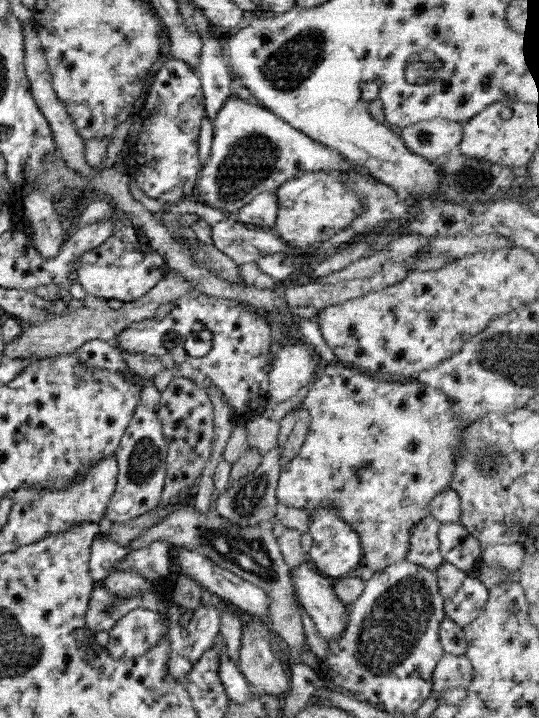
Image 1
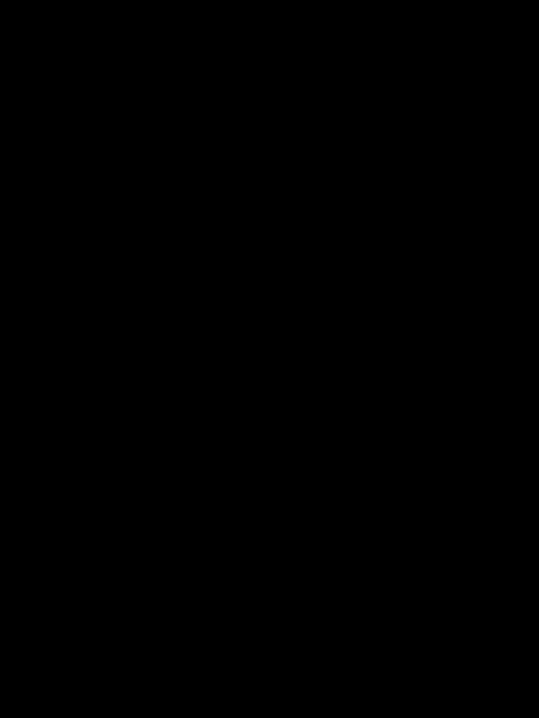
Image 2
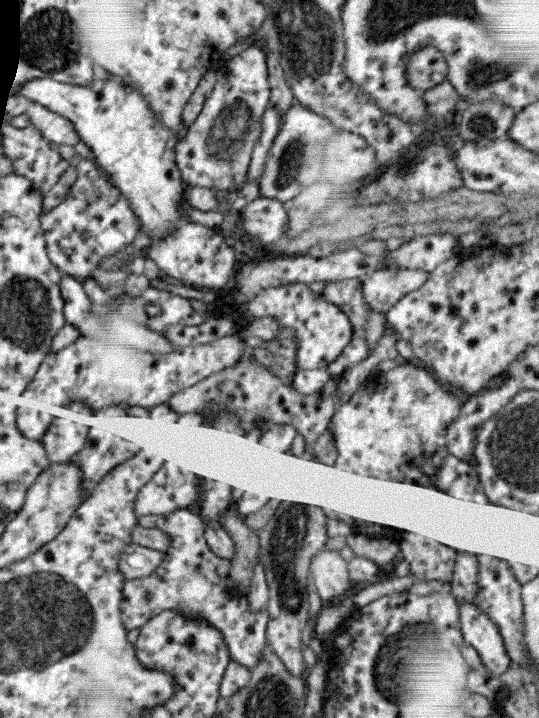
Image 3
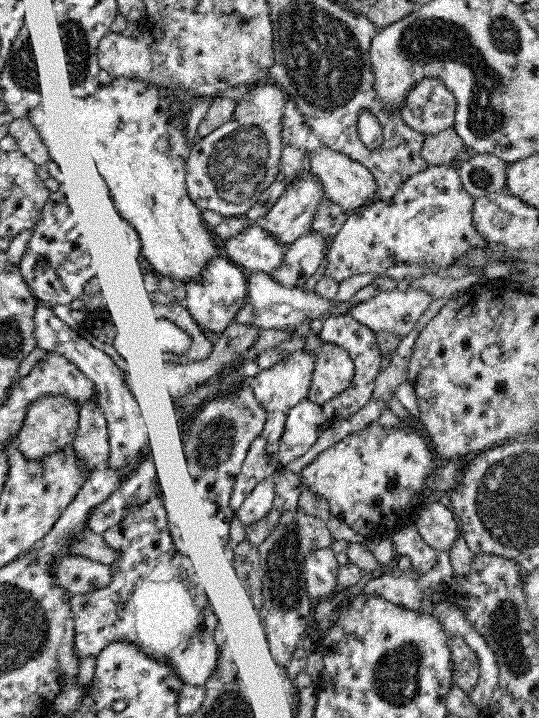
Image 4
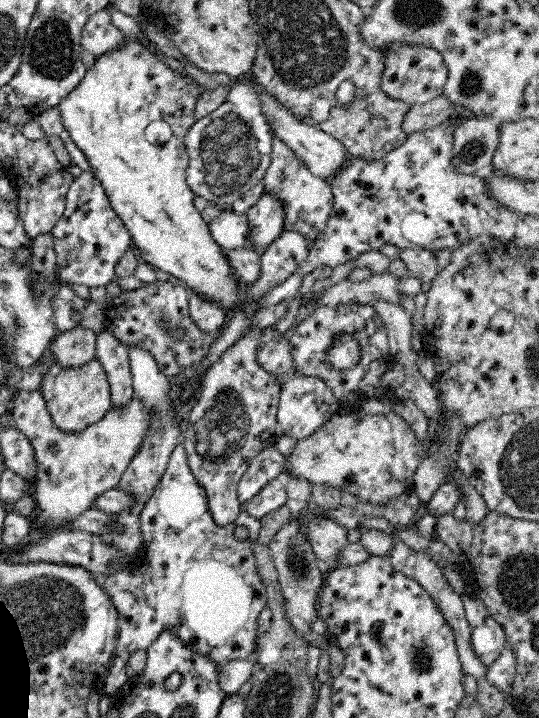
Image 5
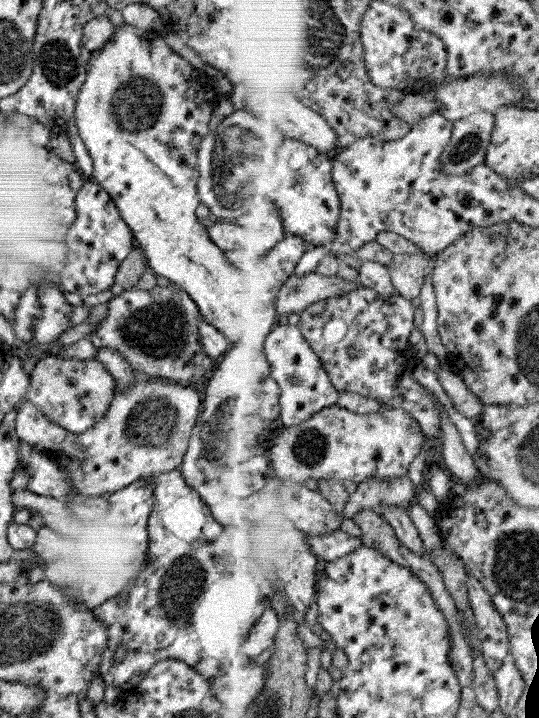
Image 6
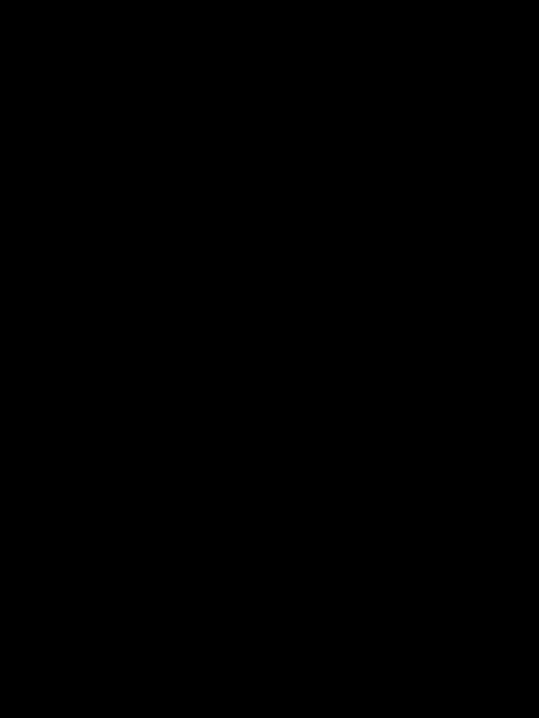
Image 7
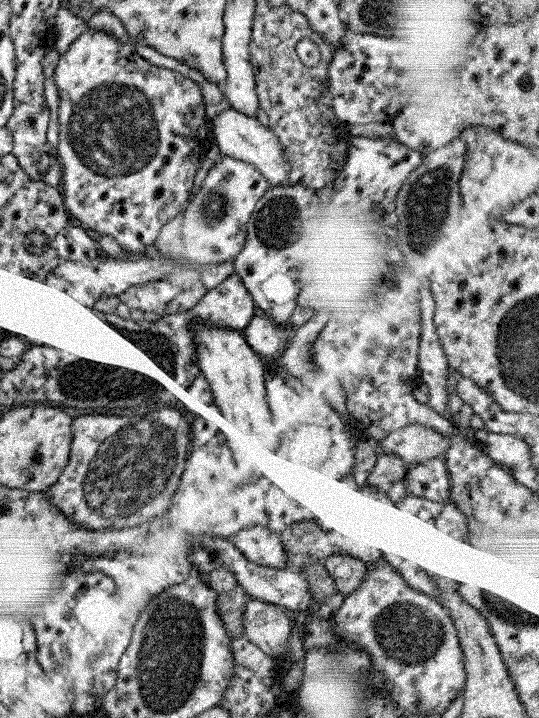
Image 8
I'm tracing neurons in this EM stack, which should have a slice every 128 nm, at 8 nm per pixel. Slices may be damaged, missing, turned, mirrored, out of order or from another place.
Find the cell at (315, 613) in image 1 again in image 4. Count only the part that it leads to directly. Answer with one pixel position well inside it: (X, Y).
(321, 568)

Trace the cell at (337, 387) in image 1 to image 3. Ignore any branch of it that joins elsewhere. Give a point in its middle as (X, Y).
(390, 437)

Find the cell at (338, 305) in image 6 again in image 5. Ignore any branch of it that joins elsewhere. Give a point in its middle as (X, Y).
(309, 343)

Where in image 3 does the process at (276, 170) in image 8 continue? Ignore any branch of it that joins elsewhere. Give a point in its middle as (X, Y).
(347, 160)

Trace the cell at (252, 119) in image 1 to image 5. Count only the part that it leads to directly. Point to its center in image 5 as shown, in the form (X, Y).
(265, 219)

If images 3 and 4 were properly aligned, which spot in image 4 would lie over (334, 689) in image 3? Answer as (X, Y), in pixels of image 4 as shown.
(321, 693)

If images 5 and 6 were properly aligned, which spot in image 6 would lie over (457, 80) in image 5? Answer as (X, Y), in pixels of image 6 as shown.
(457, 71)

